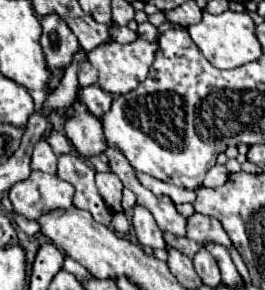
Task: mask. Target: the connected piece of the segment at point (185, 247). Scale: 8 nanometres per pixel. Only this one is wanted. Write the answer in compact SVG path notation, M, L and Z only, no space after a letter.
M164 233L164 241L166 241L166 247L172 247L172 249L178 249L180 253L184 253L186 257L194 257L194 253L196 251L200 251L202 249L202 245L200 243L196 243L196 241L192 241L192 239L186 239L186 237L176 237L176 235L172 235L172 233Z

